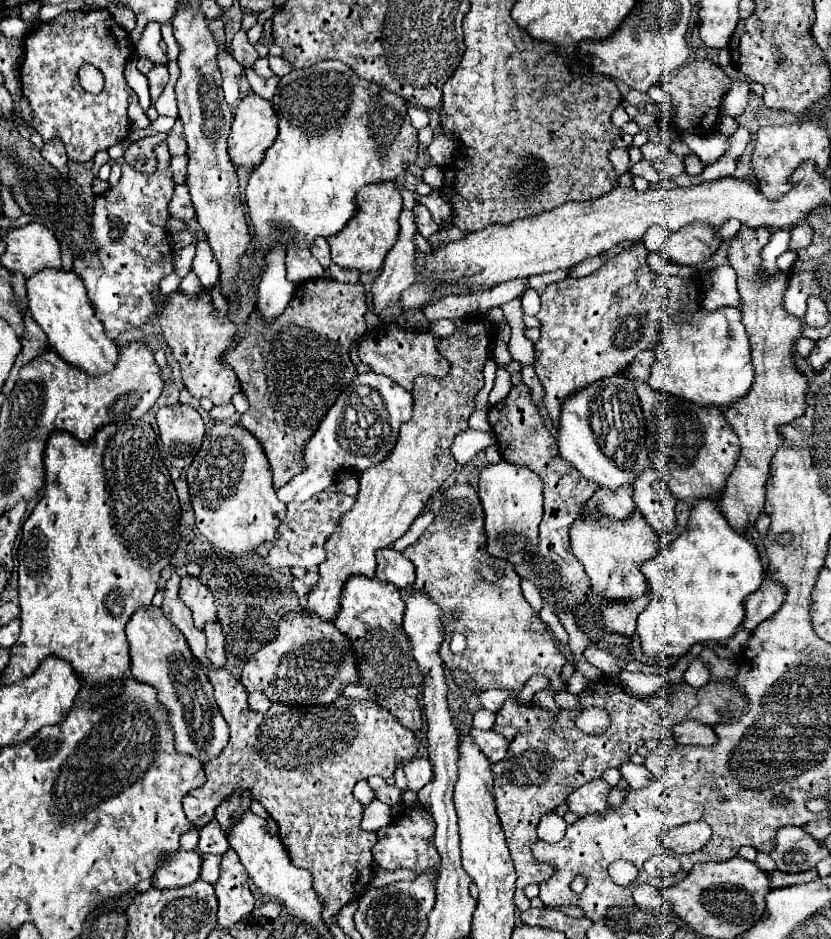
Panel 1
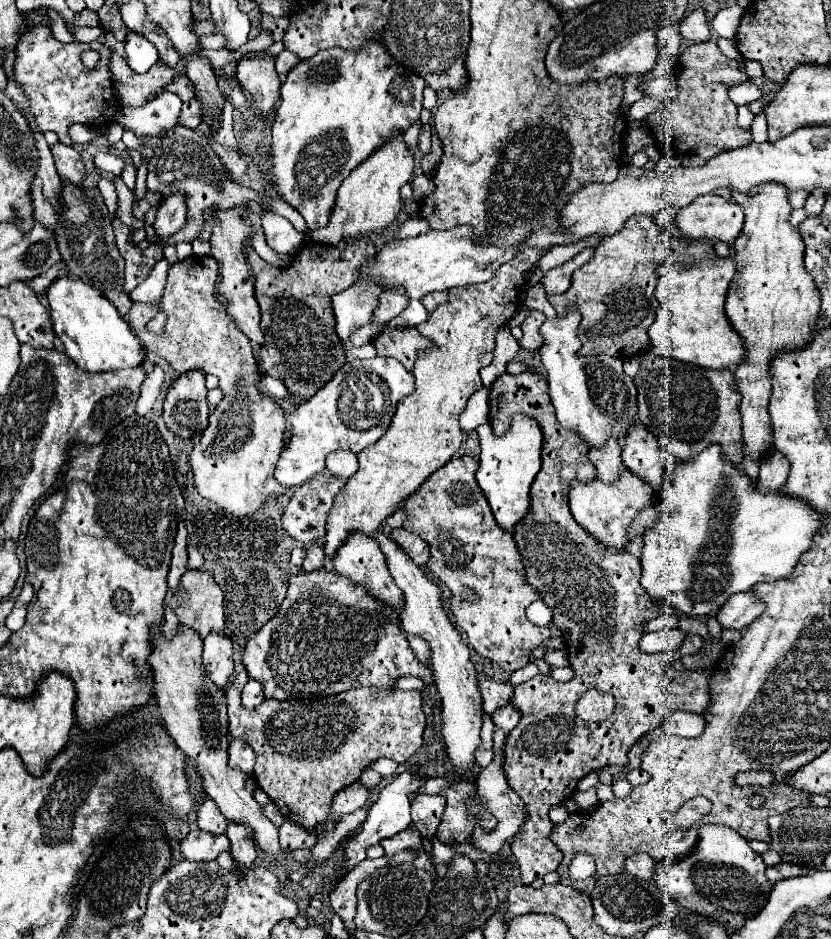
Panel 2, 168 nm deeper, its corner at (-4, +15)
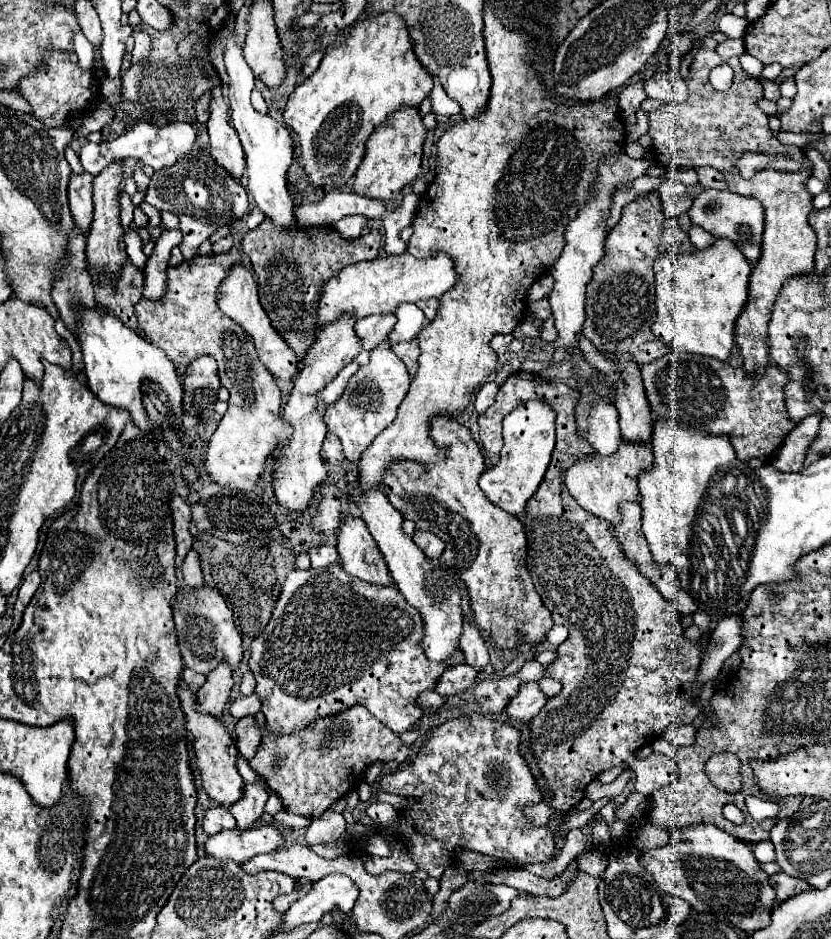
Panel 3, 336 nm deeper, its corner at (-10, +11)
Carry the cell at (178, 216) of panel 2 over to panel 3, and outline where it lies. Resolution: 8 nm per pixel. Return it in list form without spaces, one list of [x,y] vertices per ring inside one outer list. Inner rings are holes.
[[[163,230],[155,242],[155,248],[147,260],[145,268],[145,288],[143,296],[149,300],[159,300],[165,294],[165,270],[169,264],[171,248],[181,244],[181,230]]]

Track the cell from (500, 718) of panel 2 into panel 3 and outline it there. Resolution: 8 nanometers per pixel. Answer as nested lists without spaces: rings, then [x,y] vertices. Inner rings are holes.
[[[527,682],[525,686],[521,686],[521,690],[513,698],[513,702],[509,702],[505,712],[513,720],[529,722],[545,706],[545,700],[547,700],[547,696],[539,690],[537,682]]]

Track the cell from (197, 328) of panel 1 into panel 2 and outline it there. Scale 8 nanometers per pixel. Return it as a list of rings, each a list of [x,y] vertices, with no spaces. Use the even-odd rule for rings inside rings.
[[[189,256],[179,260],[167,272],[167,286],[161,294],[161,302],[133,302],[129,324],[143,346],[167,360],[173,370],[187,372],[191,368],[201,368],[219,378],[223,400],[209,416],[209,426],[191,450],[191,468],[195,474],[195,486],[203,498],[229,512],[235,520],[247,520],[247,516],[253,516],[267,498],[279,498],[285,492],[285,488],[273,478],[279,452],[287,440],[285,414],[271,396],[257,390],[257,382],[263,374],[257,368],[251,340],[235,328],[235,322],[223,312],[223,306],[213,300],[215,282],[217,260],[213,256]],[[159,312],[165,312],[167,316],[163,334],[147,330],[149,320]]]

